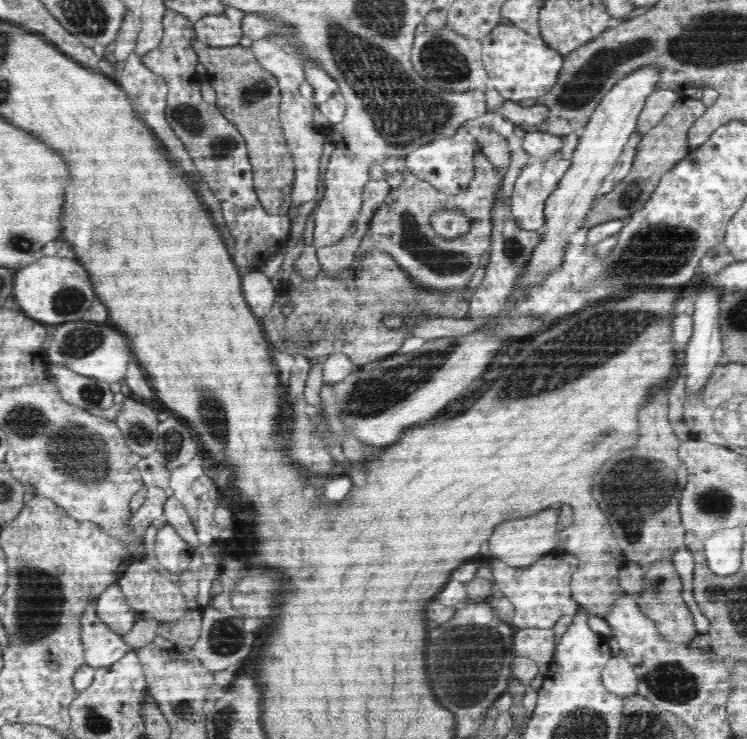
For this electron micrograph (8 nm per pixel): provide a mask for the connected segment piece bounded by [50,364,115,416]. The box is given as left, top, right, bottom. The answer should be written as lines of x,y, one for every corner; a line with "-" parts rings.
50,364
50,372
56,380
56,386
62,398
73,407
78,406
102,416
106,408
112,408
115,405
114,394
104,380
70,372
66,366
60,366
60,364

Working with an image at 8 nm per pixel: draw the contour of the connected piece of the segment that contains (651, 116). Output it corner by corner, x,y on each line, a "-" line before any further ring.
656,89
648,96
642,112
637,118
636,132
646,135
671,111
675,102
683,99
681,91
672,89

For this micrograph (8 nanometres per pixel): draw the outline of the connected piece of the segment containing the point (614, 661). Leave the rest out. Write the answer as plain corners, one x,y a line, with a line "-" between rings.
613,656
602,671
603,685
607,691
620,698
630,698
637,693
638,679
633,666
620,656

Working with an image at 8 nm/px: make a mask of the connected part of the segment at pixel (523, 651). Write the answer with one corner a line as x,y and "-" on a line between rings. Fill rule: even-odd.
526,628
516,632
513,640
513,652
516,657
528,657
538,665
539,672
546,676
550,661
555,655
554,630

